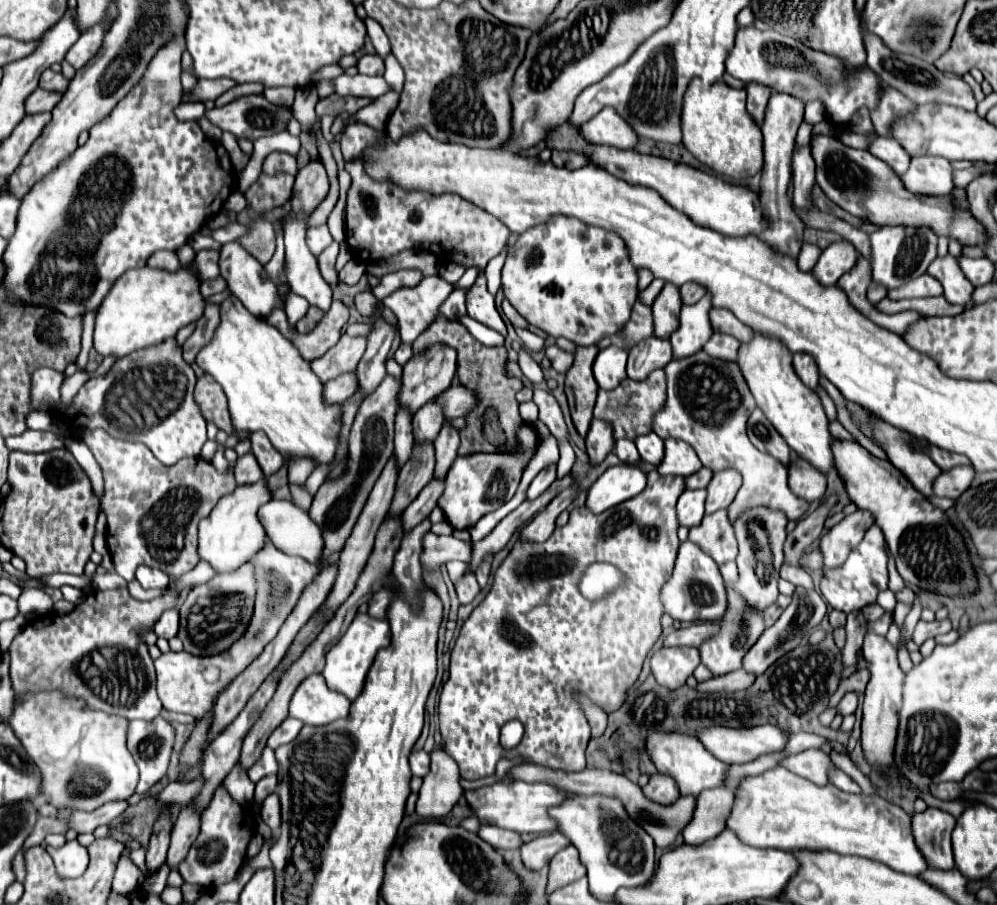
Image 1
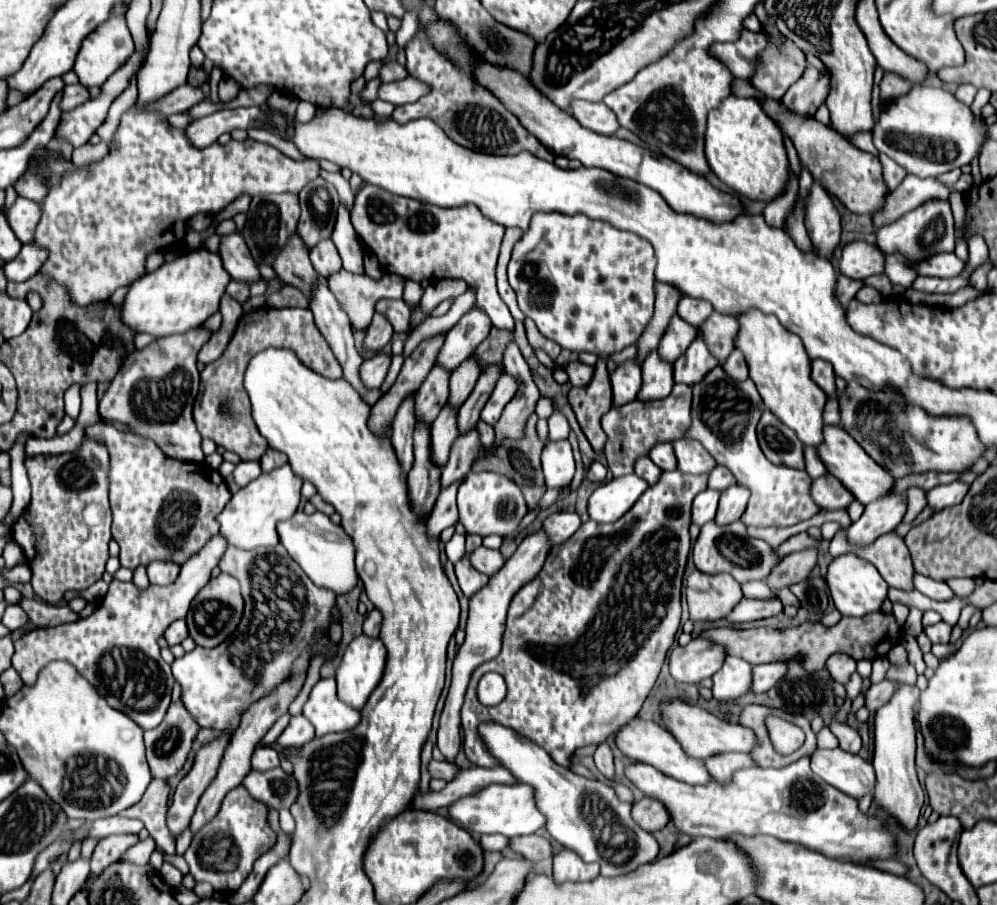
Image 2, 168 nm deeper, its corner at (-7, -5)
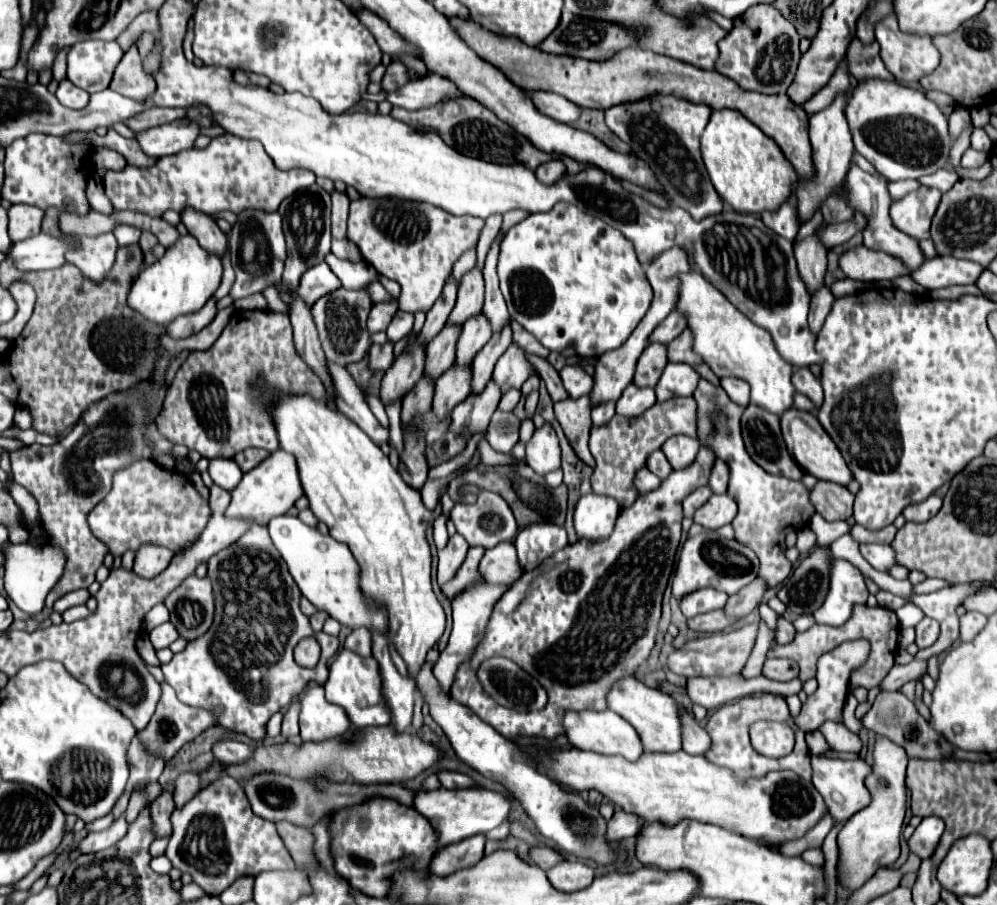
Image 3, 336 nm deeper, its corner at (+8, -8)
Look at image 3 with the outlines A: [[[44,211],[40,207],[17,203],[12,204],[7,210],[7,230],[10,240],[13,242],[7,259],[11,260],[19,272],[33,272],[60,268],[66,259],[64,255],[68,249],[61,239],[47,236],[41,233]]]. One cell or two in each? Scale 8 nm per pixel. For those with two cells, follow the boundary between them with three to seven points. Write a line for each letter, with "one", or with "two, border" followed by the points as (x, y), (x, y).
A: two, border (40, 233), (26, 238), (13, 243)

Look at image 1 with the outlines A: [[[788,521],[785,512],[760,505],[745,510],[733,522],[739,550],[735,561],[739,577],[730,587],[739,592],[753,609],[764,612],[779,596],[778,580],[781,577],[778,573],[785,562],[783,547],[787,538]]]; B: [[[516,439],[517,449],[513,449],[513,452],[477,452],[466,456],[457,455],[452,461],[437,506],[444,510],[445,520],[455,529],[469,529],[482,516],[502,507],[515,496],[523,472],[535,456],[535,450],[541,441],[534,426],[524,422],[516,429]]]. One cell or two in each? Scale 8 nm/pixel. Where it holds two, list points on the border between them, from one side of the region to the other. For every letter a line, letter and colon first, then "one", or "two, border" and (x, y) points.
A: one
B: one

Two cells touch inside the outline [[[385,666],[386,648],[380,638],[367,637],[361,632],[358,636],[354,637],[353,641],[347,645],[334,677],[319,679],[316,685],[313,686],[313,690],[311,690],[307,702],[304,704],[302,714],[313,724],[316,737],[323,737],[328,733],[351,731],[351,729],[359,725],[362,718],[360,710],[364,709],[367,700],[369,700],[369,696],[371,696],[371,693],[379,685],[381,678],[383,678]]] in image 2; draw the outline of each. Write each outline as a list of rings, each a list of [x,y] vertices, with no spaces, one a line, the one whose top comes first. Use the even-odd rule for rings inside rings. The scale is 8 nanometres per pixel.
[[[361,632],[347,645],[334,675],[337,696],[343,703],[360,711],[379,685],[386,666],[386,648],[380,638],[367,637]]]
[[[334,677],[319,679],[313,686],[302,714],[313,724],[316,737],[351,731],[361,722],[361,712],[339,700]]]

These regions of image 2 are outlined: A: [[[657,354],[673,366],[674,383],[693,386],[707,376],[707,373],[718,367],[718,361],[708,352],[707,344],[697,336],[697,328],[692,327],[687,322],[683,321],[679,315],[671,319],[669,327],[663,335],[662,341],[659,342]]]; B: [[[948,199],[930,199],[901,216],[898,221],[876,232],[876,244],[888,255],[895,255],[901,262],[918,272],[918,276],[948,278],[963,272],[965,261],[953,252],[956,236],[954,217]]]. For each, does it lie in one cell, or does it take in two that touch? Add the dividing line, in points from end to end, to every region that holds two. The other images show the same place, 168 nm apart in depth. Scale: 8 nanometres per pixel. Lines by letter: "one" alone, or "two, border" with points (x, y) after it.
A: two, border (697, 337), (686, 351), (672, 364)
B: two, border (952, 252), (932, 254), (921, 260), (915, 266), (915, 270)

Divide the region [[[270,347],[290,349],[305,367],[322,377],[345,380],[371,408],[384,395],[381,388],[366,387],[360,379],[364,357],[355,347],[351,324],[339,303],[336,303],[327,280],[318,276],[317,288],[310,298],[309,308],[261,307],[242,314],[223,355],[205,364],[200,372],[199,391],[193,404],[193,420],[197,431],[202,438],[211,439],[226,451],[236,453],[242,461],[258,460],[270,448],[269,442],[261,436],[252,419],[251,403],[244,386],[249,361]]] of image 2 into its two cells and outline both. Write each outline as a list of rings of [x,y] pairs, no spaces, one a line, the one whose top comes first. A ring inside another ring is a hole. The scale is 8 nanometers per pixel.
[[[318,276],[317,288],[310,298],[309,308],[313,313],[317,329],[325,337],[327,344],[331,346],[331,351],[335,354],[335,360],[339,363],[342,370],[342,379],[351,385],[351,388],[356,393],[359,393],[361,399],[372,408],[381,399],[384,392],[381,388],[366,387],[362,379],[360,379],[360,368],[364,357],[355,347],[353,331],[347,315],[344,314],[343,309],[340,309],[339,303],[336,303],[333,293],[328,288],[327,280],[323,280],[323,277]]]
[[[261,307],[242,314],[223,355],[216,361],[205,364],[200,372],[199,391],[193,404],[193,420],[202,438],[211,439],[226,451],[236,453],[242,461],[258,460],[270,448],[269,442],[261,436],[252,419],[251,403],[244,386],[249,361],[254,355],[270,347],[290,349],[311,371],[327,379],[342,379],[340,365],[335,360],[331,346],[317,329],[310,308]]]

